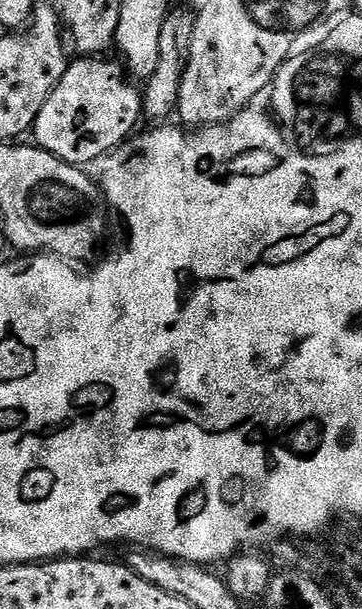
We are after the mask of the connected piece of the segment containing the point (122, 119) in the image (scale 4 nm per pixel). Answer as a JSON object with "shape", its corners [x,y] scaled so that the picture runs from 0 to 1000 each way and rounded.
{"shape":[[[213,94],[182,108],[163,140],[152,140],[141,159],[130,159],[91,202],[86,227],[99,240],[188,268],[246,271],[235,268],[260,266],[257,269],[265,269],[304,248],[323,246],[381,213],[378,200],[392,200],[395,195],[392,144],[365,128],[340,122],[331,102],[298,103],[296,99],[298,95],[290,94]]]}

